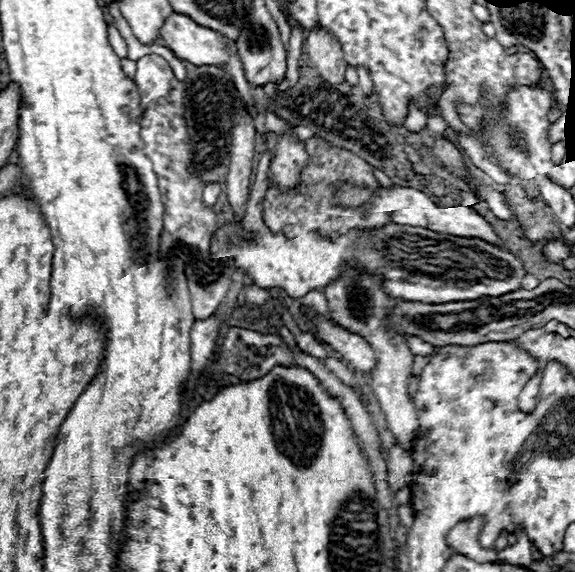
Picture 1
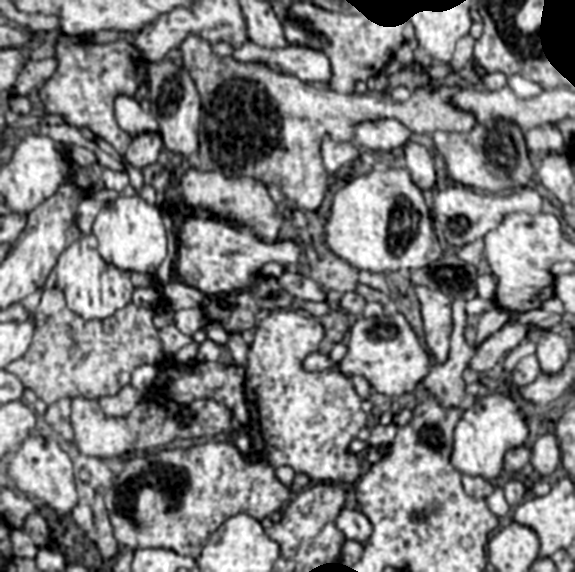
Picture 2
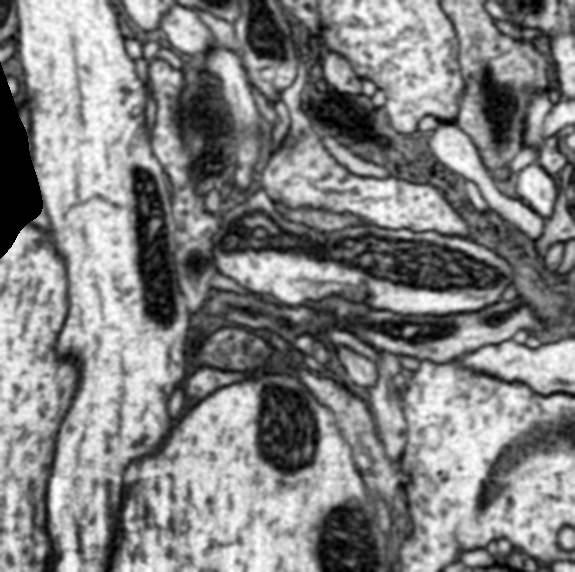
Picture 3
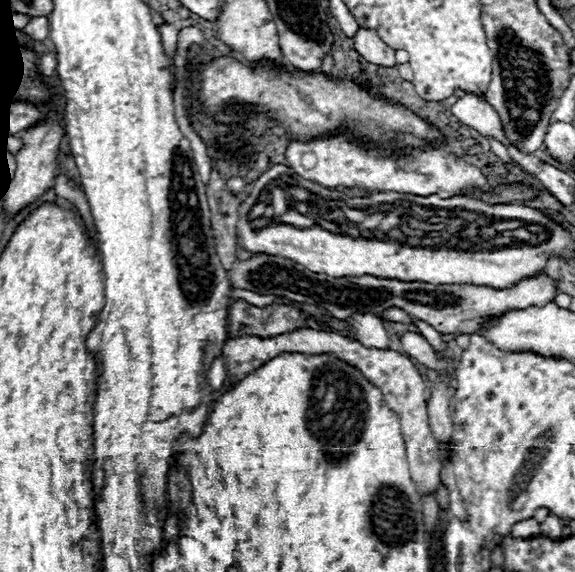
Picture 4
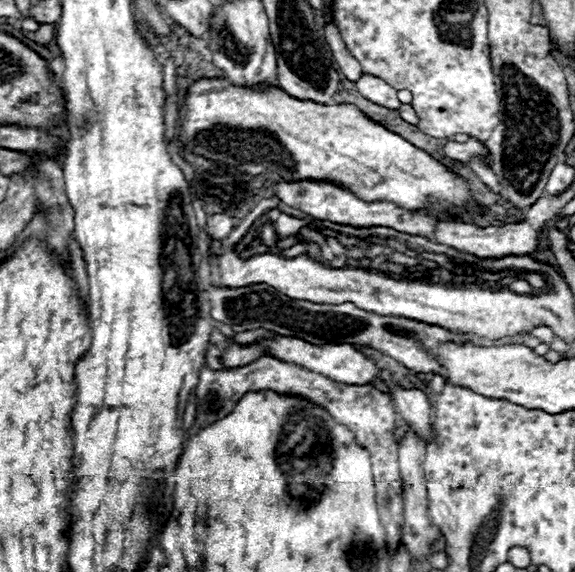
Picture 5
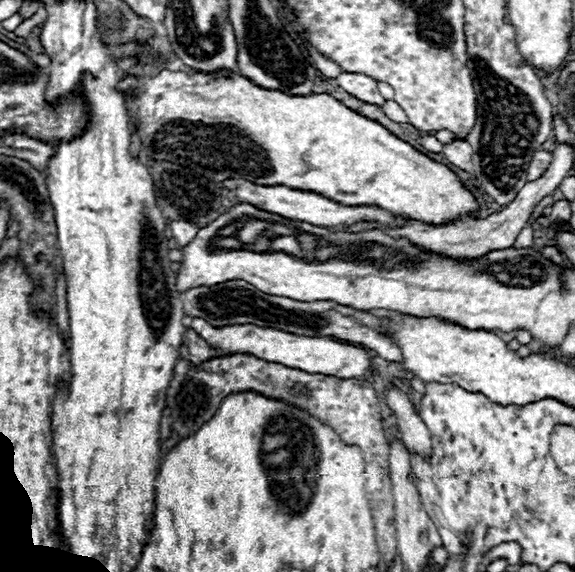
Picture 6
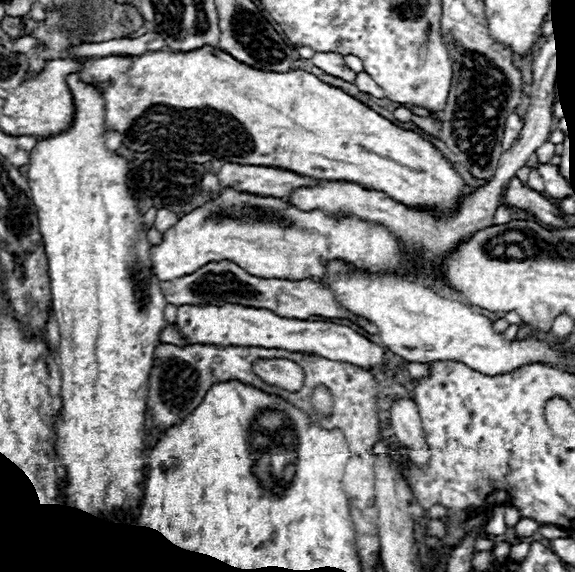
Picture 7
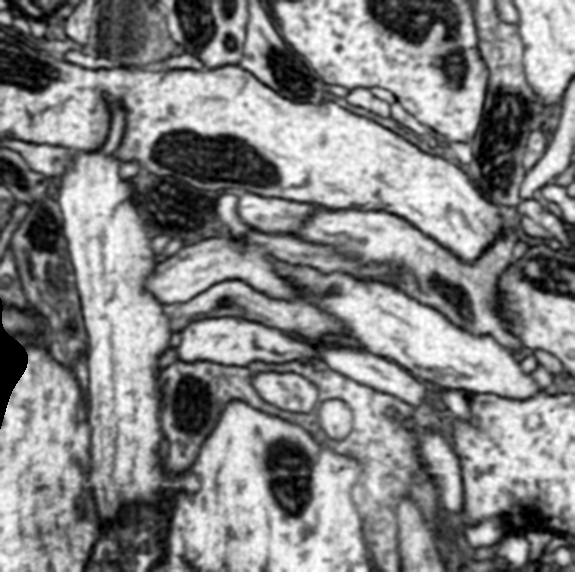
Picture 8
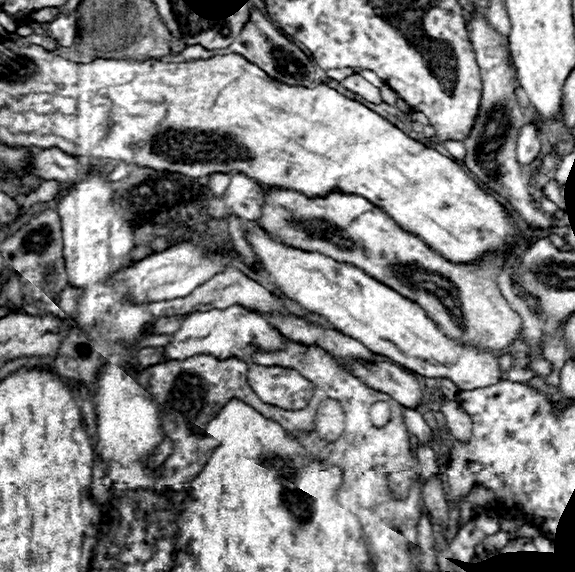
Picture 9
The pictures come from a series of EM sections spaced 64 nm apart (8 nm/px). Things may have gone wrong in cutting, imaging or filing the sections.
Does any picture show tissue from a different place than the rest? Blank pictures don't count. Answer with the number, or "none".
2

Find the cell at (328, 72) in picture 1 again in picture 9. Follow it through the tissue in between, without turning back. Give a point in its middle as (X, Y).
(355, 83)

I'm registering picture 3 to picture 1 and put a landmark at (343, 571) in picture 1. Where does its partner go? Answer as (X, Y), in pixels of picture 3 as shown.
(334, 567)

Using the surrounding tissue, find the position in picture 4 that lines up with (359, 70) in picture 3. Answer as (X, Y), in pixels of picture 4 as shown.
(386, 35)

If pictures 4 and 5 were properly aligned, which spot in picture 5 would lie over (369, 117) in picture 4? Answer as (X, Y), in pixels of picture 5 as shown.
(364, 154)

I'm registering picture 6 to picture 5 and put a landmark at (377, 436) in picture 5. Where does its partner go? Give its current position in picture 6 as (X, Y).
(361, 427)

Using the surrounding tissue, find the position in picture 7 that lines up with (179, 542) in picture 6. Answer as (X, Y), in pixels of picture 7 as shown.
(169, 515)

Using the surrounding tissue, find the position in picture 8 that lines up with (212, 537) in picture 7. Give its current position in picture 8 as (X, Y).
(235, 560)

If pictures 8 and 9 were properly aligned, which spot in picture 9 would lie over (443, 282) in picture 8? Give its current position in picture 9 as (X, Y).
(428, 273)

